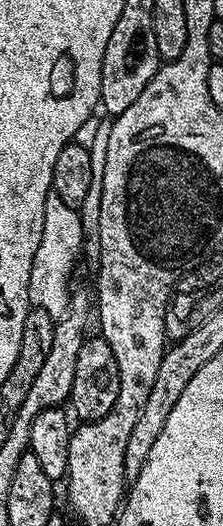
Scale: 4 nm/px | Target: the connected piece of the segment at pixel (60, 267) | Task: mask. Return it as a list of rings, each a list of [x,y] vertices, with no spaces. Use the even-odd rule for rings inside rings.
[[[49,191],[47,206],[43,206],[43,238],[39,241],[39,250],[35,250],[35,262],[31,262],[31,282],[29,283],[30,305],[39,310],[47,310],[56,322],[69,313],[69,297],[73,267],[83,256],[85,231],[78,209],[65,205],[59,194]]]

